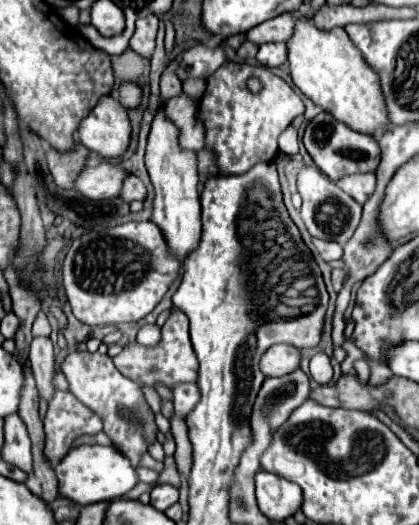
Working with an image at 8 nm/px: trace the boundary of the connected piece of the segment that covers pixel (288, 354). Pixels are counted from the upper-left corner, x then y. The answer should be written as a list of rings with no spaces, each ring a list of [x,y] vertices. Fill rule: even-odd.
[[[276,344],[268,348],[260,360],[260,370],[264,376],[286,376],[300,366],[300,350],[286,344]]]

